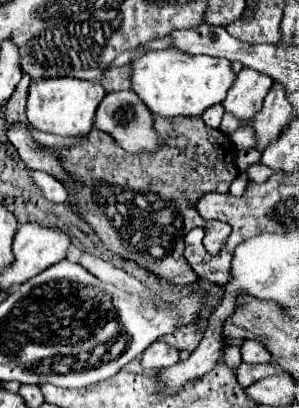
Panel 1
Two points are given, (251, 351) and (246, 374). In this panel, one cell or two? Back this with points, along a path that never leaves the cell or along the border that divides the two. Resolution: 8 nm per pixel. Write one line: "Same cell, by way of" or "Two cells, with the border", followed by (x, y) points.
Two cells, with the border (241, 362), (247, 364), (260, 364), (269, 363), (273, 360)

